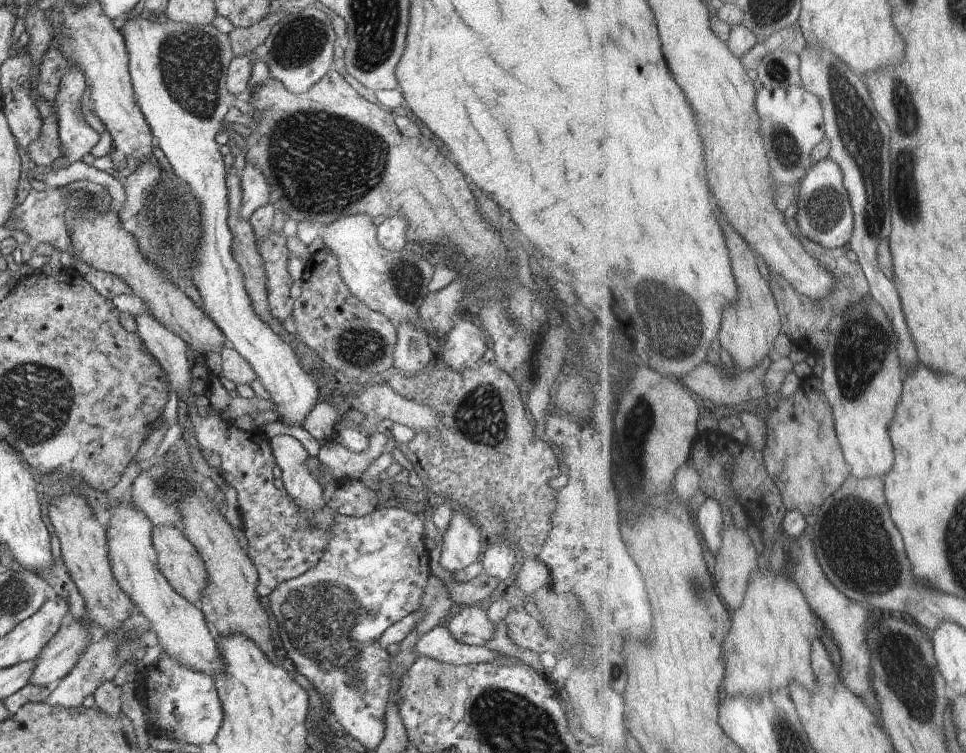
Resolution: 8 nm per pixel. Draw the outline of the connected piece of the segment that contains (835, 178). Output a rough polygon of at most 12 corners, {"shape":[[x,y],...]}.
{"shape":[[840,164],[803,182],[798,220],[832,249],[852,243],[857,217]]}

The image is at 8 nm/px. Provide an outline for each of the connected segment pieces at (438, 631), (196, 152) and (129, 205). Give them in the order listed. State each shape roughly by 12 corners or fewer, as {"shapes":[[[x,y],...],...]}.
{"shapes":[[[442,623],[413,648],[452,666],[522,660],[485,645],[458,643]],[[211,23],[122,27],[132,88],[201,206],[203,312],[283,425],[320,398],[251,308],[216,136],[235,58]],[[154,156],[133,164],[123,183],[122,224],[143,208],[162,182]]]}

